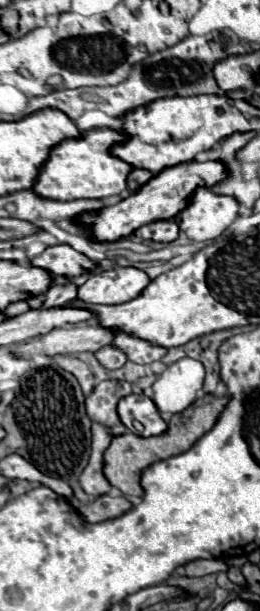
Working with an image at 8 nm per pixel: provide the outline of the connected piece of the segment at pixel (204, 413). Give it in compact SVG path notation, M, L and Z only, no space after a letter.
M211 394L195 400L185 412L179 412L177 416L173 416L173 426L169 420L167 432L163 432L159 436L141 438L141 436L135 436L133 432L113 436L109 448L103 454L103 464L105 464L103 472L105 472L105 478L109 480L109 484L119 488L125 496L143 496L143 488L139 484L141 472L147 466L151 466L153 462L159 462L159 460L165 460L165 458L171 458L175 454L189 450L197 438L201 438L205 432L209 432L213 428L215 420L217 420L219 412L223 410L223 406L227 404L227 400L229 400L227 396L219 398L219 396L211 396Z

